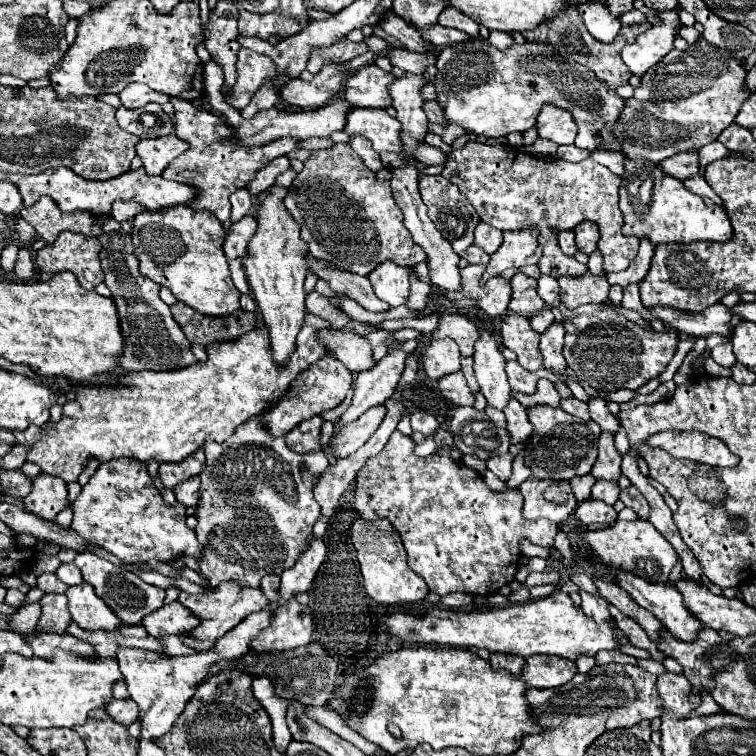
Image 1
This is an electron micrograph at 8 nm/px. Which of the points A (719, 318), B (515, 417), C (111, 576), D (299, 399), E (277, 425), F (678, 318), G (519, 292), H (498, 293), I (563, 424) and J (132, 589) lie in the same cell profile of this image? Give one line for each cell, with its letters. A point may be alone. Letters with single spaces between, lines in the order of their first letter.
A F
B
C J
D E
G
H
I

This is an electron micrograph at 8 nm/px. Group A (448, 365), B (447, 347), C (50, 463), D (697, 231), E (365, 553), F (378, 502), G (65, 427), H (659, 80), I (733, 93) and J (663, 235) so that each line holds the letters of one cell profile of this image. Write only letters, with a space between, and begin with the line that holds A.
A B
C G
D J
E
F
H I

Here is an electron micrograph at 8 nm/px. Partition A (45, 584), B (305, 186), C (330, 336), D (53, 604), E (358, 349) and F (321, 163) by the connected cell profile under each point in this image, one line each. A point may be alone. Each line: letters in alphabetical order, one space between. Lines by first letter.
A
B F
C E
D

